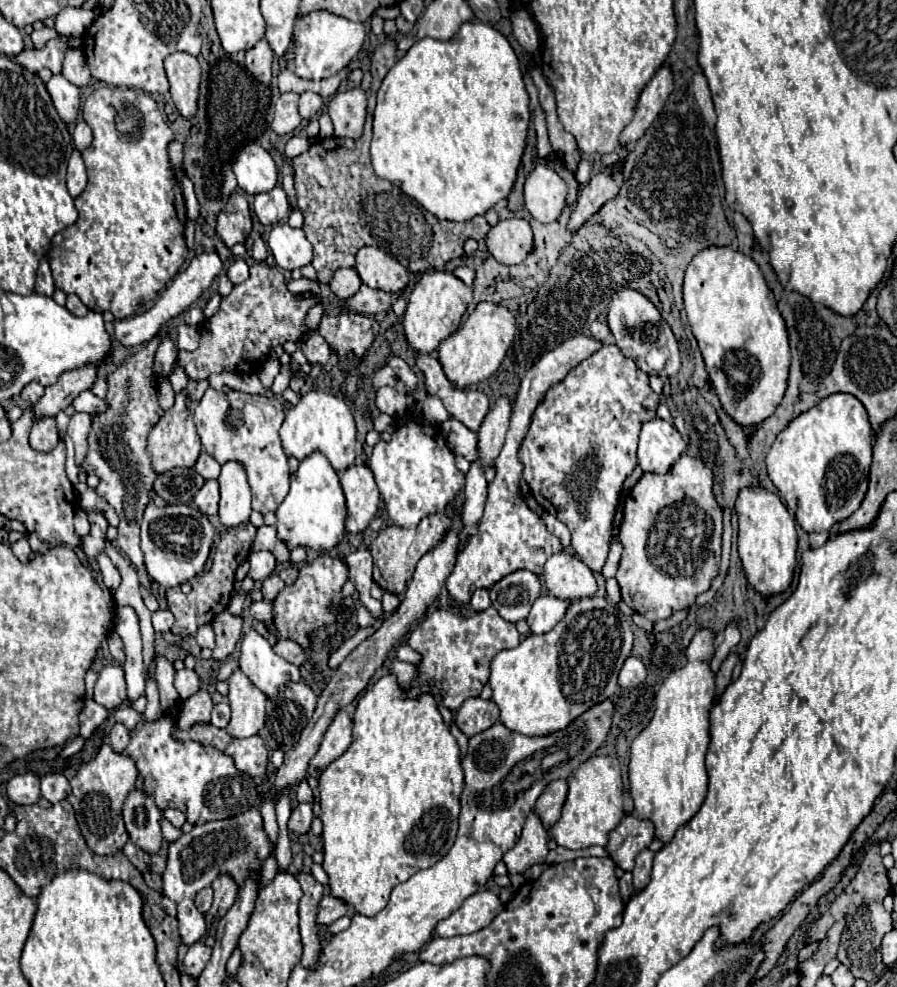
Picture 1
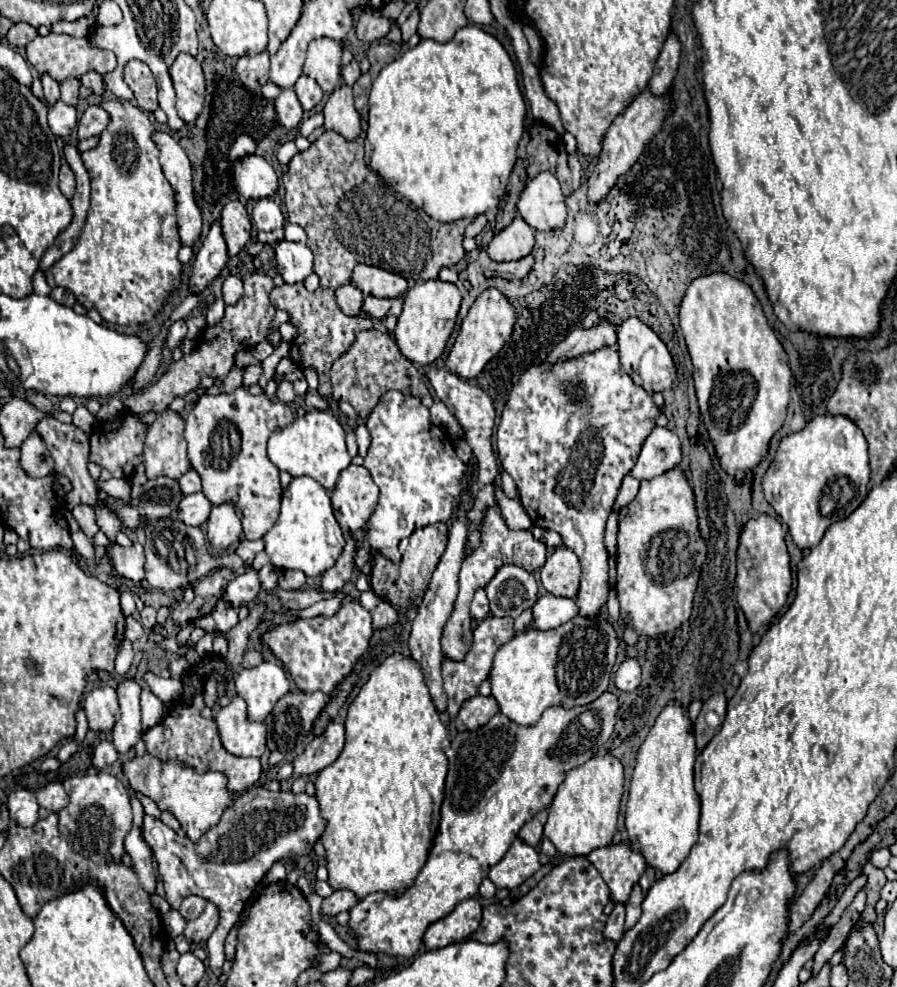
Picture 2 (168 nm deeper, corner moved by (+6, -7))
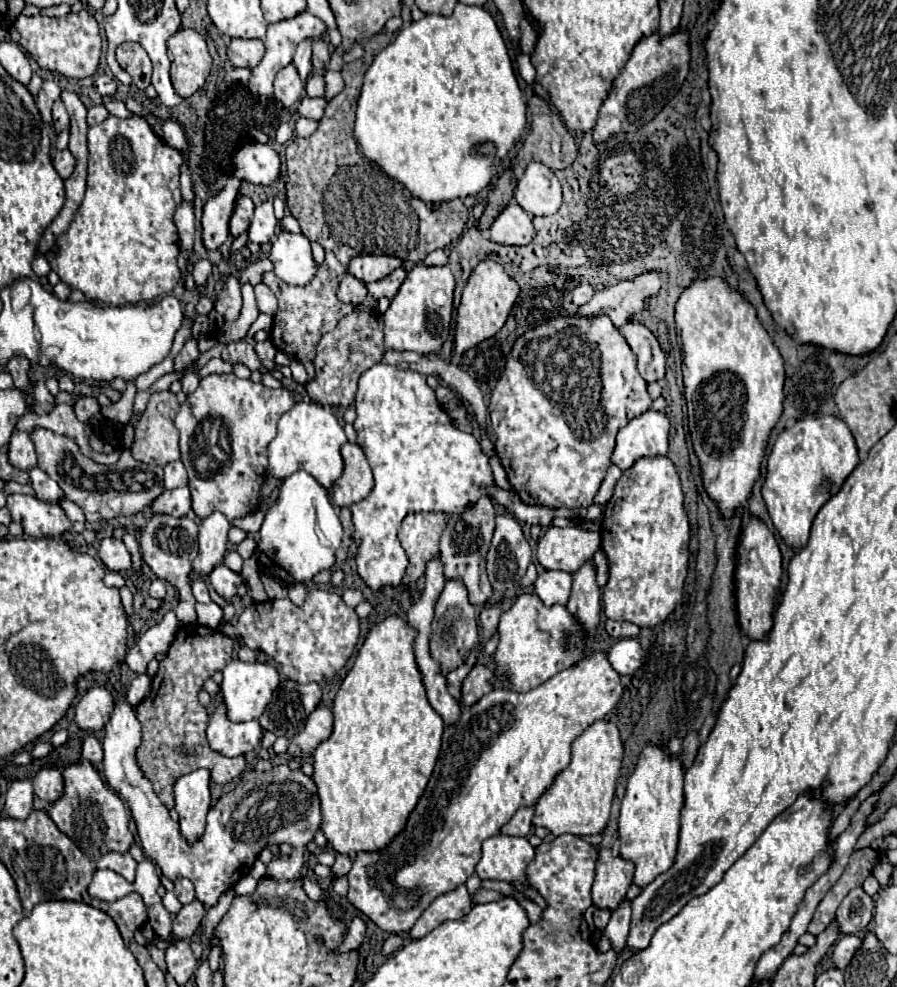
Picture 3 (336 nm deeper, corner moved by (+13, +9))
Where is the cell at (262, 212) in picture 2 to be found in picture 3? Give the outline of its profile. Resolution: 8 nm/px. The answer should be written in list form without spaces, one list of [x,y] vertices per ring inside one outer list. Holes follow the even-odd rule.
[[[264,200],[254,210],[254,218],[252,218],[252,224],[248,228],[250,242],[256,242],[256,244],[268,242],[276,234],[276,226],[278,226],[278,220],[274,218],[272,200]]]

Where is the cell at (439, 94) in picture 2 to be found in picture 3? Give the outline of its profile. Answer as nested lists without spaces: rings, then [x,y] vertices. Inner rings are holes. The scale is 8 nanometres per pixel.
[[[458,2],[452,16],[444,18],[444,16],[436,16],[436,14],[426,14],[422,20],[412,22],[410,26],[402,28],[400,34],[396,36],[396,40],[390,42],[382,52],[376,54],[372,66],[368,68],[368,72],[364,76],[362,94],[358,98],[354,136],[360,144],[362,154],[368,160],[376,162],[388,176],[392,176],[400,184],[404,184],[412,196],[418,196],[420,200],[426,200],[426,202],[448,202],[448,200],[456,200],[456,198],[464,200],[466,196],[476,196],[478,192],[482,192],[490,184],[494,174],[498,172],[496,164],[500,164],[502,158],[510,152],[510,148],[520,140],[524,128],[526,128],[526,104],[522,100],[522,92],[520,92],[518,80],[512,70],[508,48],[498,32],[496,22],[484,8]]]

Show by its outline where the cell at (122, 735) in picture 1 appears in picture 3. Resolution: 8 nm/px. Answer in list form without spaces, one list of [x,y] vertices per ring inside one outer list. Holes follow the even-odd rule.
[[[92,734],[86,736],[84,746],[82,746],[82,756],[84,756],[86,760],[90,760],[94,766],[102,762],[104,750],[102,750],[102,744],[100,744],[100,740],[98,740],[96,736],[92,736]]]

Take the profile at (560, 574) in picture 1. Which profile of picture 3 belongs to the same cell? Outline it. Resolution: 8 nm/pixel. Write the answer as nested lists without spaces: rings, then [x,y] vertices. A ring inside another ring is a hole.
[[[550,526],[538,540],[536,558],[546,570],[576,572],[600,548],[600,534],[576,526]]]

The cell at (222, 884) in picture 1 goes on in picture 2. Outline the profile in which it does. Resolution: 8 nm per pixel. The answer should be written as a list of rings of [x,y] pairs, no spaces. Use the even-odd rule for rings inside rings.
[[[207,902],[203,914],[201,914],[197,920],[187,922],[187,928],[185,928],[183,934],[185,934],[187,940],[191,938],[191,942],[195,942],[195,944],[207,942],[209,936],[211,936],[211,932],[213,932],[215,926],[217,926],[217,920],[219,920],[219,910],[217,910],[217,906],[211,904],[211,902]]]

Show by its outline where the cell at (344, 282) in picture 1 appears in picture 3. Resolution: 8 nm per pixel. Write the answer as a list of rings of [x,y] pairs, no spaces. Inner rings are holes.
[[[346,274],[338,286],[338,298],[342,302],[348,302],[348,304],[354,304],[358,306],[364,298],[366,298],[366,286],[362,280],[354,278],[352,274]]]

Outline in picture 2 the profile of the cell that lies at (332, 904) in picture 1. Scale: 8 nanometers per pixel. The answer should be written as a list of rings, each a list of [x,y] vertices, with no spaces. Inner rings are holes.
[[[335,890],[329,898],[323,900],[323,906],[321,906],[321,914],[325,916],[337,916],[339,912],[343,910],[351,910],[353,906],[357,904],[357,896],[349,890]]]

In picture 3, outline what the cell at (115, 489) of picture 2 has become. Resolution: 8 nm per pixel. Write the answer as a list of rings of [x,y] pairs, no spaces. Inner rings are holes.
[[[56,404],[52,408],[50,416],[38,416],[36,412],[26,412],[18,420],[16,428],[18,430],[26,430],[26,432],[30,432],[32,428],[46,428],[46,430],[52,430],[54,434],[64,434],[64,436],[72,438],[78,444],[80,452],[86,458],[94,460],[96,464],[110,466],[110,464],[116,464],[118,458],[120,458],[120,450],[114,450],[110,454],[98,454],[98,452],[94,452],[90,448],[88,438],[92,434],[92,428],[86,422],[80,422],[76,418],[76,414],[74,414],[74,410],[68,404]]]

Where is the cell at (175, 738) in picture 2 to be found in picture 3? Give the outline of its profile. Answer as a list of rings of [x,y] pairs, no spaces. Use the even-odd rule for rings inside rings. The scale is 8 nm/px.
[[[198,624],[182,626],[176,632],[176,640],[172,642],[168,656],[160,662],[158,674],[152,678],[154,694],[148,694],[148,698],[144,698],[136,708],[136,716],[142,724],[142,744],[136,750],[138,766],[152,782],[154,792],[168,810],[174,806],[172,788],[178,776],[184,776],[196,768],[208,768],[216,784],[226,784],[240,776],[246,768],[244,756],[228,758],[210,748],[206,738],[208,712],[198,702],[198,692],[202,690],[204,680],[208,680],[216,670],[224,670],[232,658],[234,644],[234,638],[218,630]]]

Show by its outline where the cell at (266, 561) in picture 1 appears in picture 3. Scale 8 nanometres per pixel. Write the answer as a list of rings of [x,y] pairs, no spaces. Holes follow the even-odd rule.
[[[218,564],[218,566],[212,570],[212,574],[210,574],[210,584],[212,584],[212,588],[214,588],[222,598],[226,598],[226,600],[230,600],[232,596],[236,596],[236,590],[238,590],[238,586],[242,584],[242,580],[244,580],[242,574],[230,570],[230,568],[224,566],[224,564]]]

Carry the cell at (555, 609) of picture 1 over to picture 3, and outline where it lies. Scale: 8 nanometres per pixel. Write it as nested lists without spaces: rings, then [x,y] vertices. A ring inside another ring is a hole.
[[[546,570],[534,582],[534,592],[546,606],[554,606],[554,604],[568,602],[570,586],[572,586],[572,574],[558,572],[558,570]]]

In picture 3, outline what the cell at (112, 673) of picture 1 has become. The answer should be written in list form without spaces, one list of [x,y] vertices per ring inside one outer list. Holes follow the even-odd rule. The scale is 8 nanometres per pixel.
[[[92,686],[86,690],[86,694],[76,704],[74,722],[82,730],[96,732],[96,730],[104,728],[112,710],[114,710],[112,694],[104,686]]]

